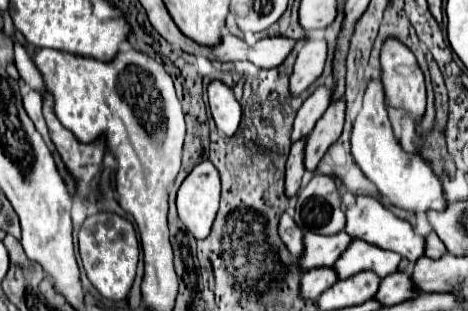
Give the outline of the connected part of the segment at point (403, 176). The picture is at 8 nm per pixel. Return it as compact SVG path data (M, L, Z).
M378 80L368 82L362 110L354 120L350 144L352 144L352 156L360 166L360 170L364 172L364 176L376 184L378 192L384 198L388 198L392 206L408 212L428 212L428 210L442 212L446 208L448 202L444 196L442 176L432 168L430 160L420 150L406 152L396 140L384 106L384 90Z

